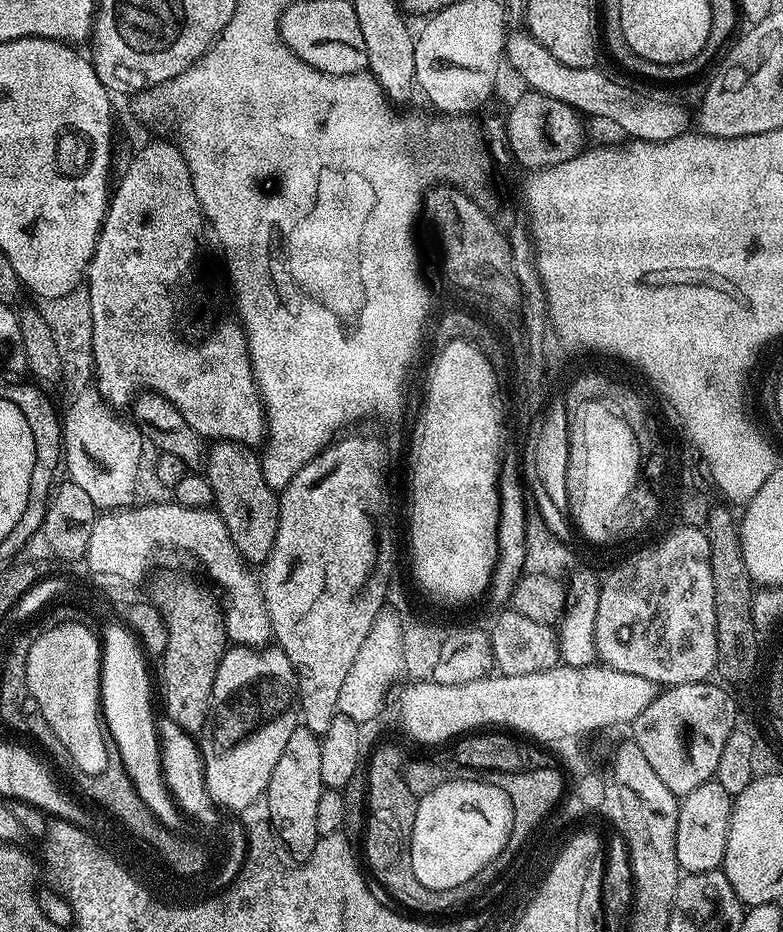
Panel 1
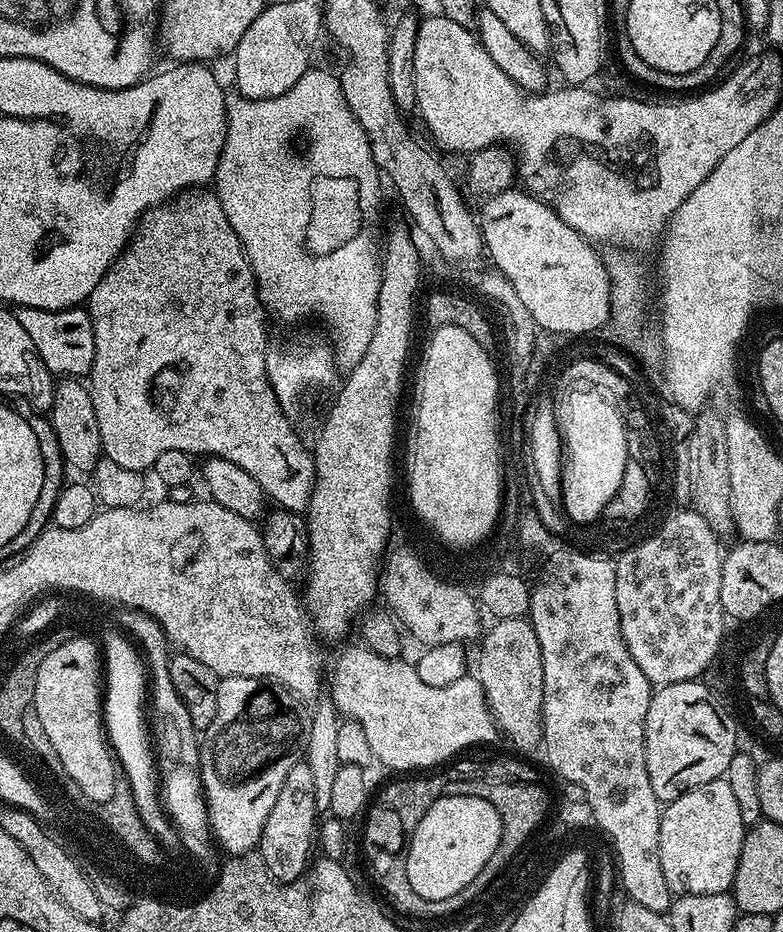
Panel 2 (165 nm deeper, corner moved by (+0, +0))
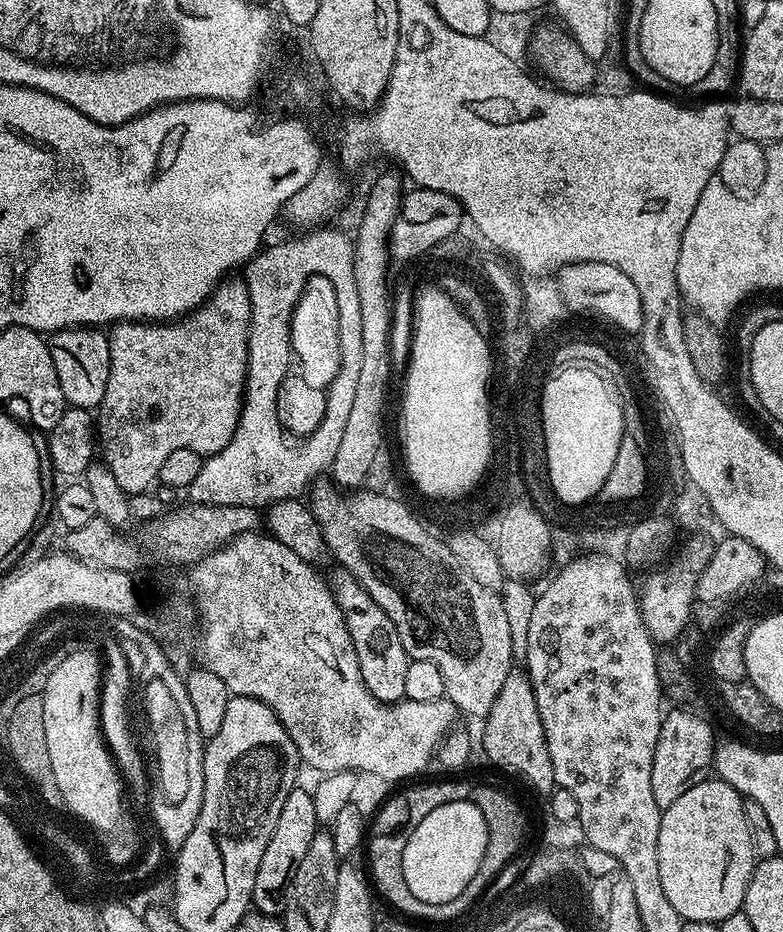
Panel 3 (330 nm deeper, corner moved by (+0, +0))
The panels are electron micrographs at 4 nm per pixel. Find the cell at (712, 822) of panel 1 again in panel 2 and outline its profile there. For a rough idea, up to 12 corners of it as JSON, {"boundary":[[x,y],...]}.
{"boundary":[[723,778],[667,801],[676,896],[728,892],[745,831]]}

